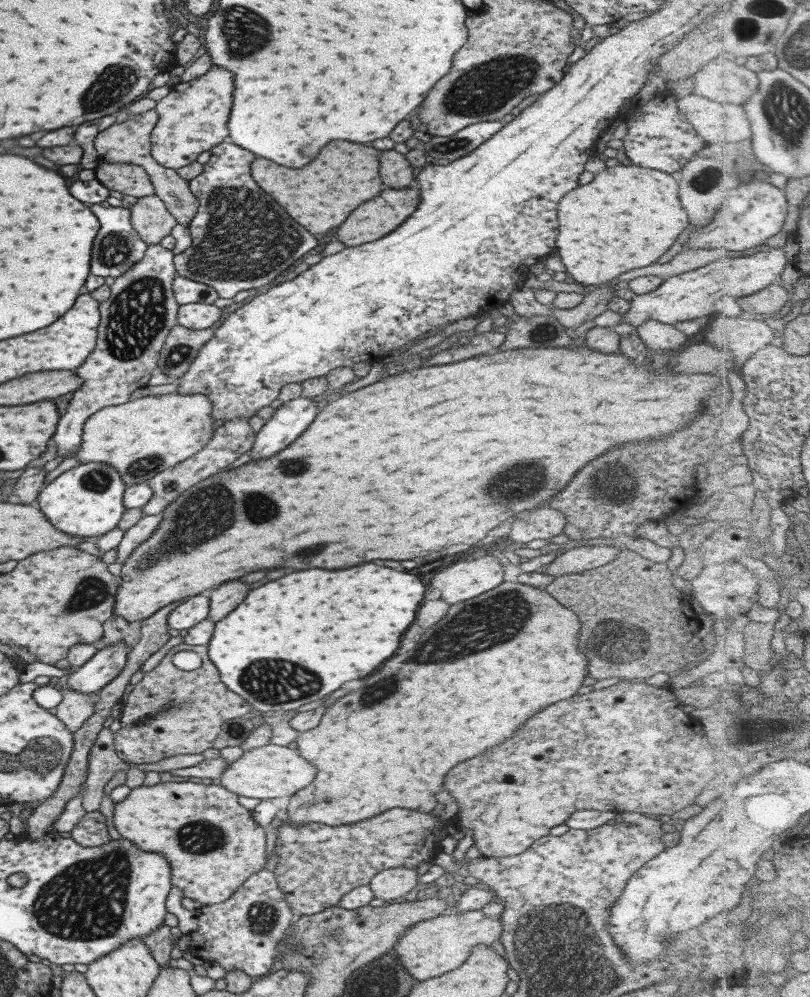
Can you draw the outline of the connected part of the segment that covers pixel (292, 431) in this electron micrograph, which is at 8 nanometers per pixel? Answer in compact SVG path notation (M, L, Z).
M297 397L283 402L256 432L249 460L267 458L285 448L311 424L317 412L315 399Z

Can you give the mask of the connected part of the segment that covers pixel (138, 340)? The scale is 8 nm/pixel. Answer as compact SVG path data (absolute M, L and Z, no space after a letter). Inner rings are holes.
M147 245L142 258L133 264L130 270L127 270L121 276L117 276L109 287L109 297L102 303L99 303L99 324L97 325L96 344L93 350L87 354L87 358L73 370L75 375L83 379L83 384L79 384L78 390L71 395L67 406L64 409L63 416L57 422L55 434L51 436L57 448L57 455L61 458L69 458L69 454L80 445L82 426L87 417L97 412L100 408L123 404L130 399L131 392L137 388L143 388L147 385L149 377L155 373L155 364L157 362L159 350L163 346L169 329L176 325L178 305L175 304L172 293L172 282L176 276L172 258L174 255L171 250L167 250L160 245Z

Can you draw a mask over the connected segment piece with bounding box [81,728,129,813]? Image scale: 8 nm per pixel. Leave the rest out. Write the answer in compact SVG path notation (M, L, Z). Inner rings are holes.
M103 728L95 737L94 744L91 746L88 760L87 760L87 772L86 780L84 781L84 786L86 787L85 793L82 797L82 807L83 810L87 812L95 812L100 808L100 801L102 797L102 790L105 783L111 779L111 776L115 772L127 772L129 766L124 764L124 762L117 757L114 752L114 734L108 728Z

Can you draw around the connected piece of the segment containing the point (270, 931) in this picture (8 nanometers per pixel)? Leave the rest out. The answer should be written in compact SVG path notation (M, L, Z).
M264 868L243 880L227 900L201 906L195 915L198 925L189 939L188 951L203 962L215 962L226 972L239 970L253 980L271 970L281 940L297 918L284 901L274 873Z

